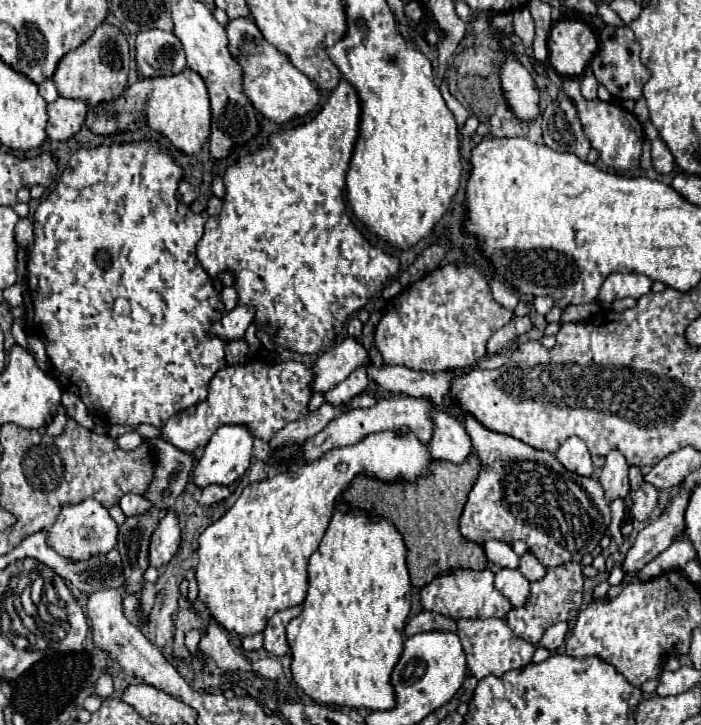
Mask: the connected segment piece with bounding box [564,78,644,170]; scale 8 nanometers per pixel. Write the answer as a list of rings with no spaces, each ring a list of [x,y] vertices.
[[[566,78],[564,80],[564,92],[566,96],[576,104],[580,122],[584,126],[584,132],[592,144],[592,148],[598,150],[602,162],[614,170],[630,170],[638,168],[640,152],[642,152],[642,142],[644,142],[644,132],[636,116],[624,108],[620,108],[614,102],[602,102],[602,100],[584,100],[580,96],[580,82],[578,78]]]

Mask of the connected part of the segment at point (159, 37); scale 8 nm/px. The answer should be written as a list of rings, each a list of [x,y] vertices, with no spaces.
[[[146,30],[136,38],[136,62],[144,78],[172,76],[186,68],[180,40],[166,30]]]

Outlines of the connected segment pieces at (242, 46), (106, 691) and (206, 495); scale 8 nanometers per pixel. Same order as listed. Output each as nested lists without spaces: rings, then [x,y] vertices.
[[[250,18],[230,20],[226,32],[230,40],[230,54],[244,68],[244,92],[254,104],[254,108],[260,114],[264,114],[264,118],[276,124],[284,124],[292,118],[312,112],[318,106],[320,102],[318,88],[302,72],[298,72],[284,54],[280,54],[272,44],[264,40],[258,26]]]
[[[104,672],[104,674],[100,676],[100,680],[98,680],[98,684],[96,684],[96,694],[102,696],[102,698],[106,698],[106,696],[112,694],[112,678],[110,678],[110,674]]]
[[[212,484],[212,486],[206,486],[204,490],[202,490],[202,496],[200,496],[200,504],[202,506],[210,506],[210,504],[214,504],[214,502],[220,502],[220,500],[224,500],[224,498],[228,498],[232,492],[230,492],[230,488],[228,486],[220,486],[220,484]]]

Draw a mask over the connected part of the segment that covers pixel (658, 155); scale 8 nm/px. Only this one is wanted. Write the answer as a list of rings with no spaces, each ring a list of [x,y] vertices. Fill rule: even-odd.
[[[660,138],[652,140],[652,166],[658,174],[670,174],[674,170],[674,158]]]

